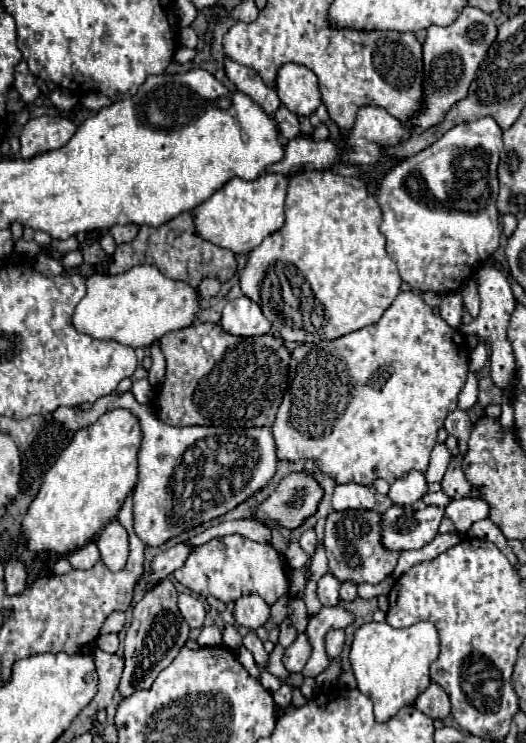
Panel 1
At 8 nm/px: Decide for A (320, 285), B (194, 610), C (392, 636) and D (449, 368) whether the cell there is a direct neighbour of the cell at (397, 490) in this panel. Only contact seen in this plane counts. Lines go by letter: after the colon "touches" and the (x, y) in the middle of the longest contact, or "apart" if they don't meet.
A: apart
B: apart
C: apart
D: touches (407, 472)

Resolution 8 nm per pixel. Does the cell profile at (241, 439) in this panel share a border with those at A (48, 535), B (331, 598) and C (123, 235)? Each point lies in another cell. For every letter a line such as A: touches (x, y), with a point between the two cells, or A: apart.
A: touches (140, 428)
B: apart
C: apart

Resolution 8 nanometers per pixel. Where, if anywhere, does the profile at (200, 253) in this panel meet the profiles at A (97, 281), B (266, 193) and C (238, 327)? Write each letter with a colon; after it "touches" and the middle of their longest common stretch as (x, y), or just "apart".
A: touches (157, 269)
B: touches (205, 239)
C: apart

